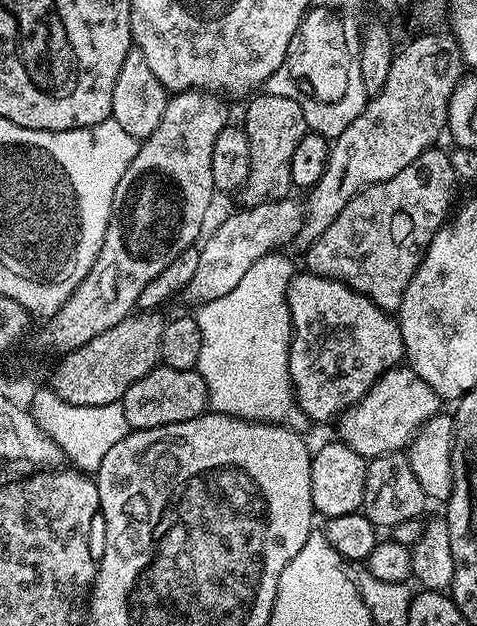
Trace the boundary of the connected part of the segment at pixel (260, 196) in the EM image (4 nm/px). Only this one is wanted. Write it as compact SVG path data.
M269 92L256 95L247 101L248 109L245 110L242 121L244 133L250 142L250 174L238 190L241 200L239 203L245 208L285 199L293 191L290 166L294 150L298 147L298 142L302 142L304 133L309 131L302 106L298 106L294 98L282 98Z

